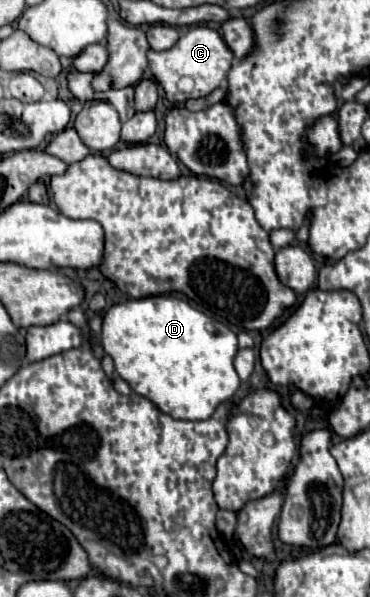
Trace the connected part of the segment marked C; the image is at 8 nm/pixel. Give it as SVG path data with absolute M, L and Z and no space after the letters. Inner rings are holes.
M195 26L187 34L183 34L171 50L165 50L165 52L149 50L147 60L149 60L149 68L153 72L153 78L163 86L167 100L173 102L173 104L183 104L189 98L209 96L215 88L219 88L219 84L227 78L233 54L225 46L219 30L213 30L213 28L207 28L207 26ZM185 76L191 78L193 84L195 84L193 90L187 92L187 94L177 88L179 80L185 78Z

